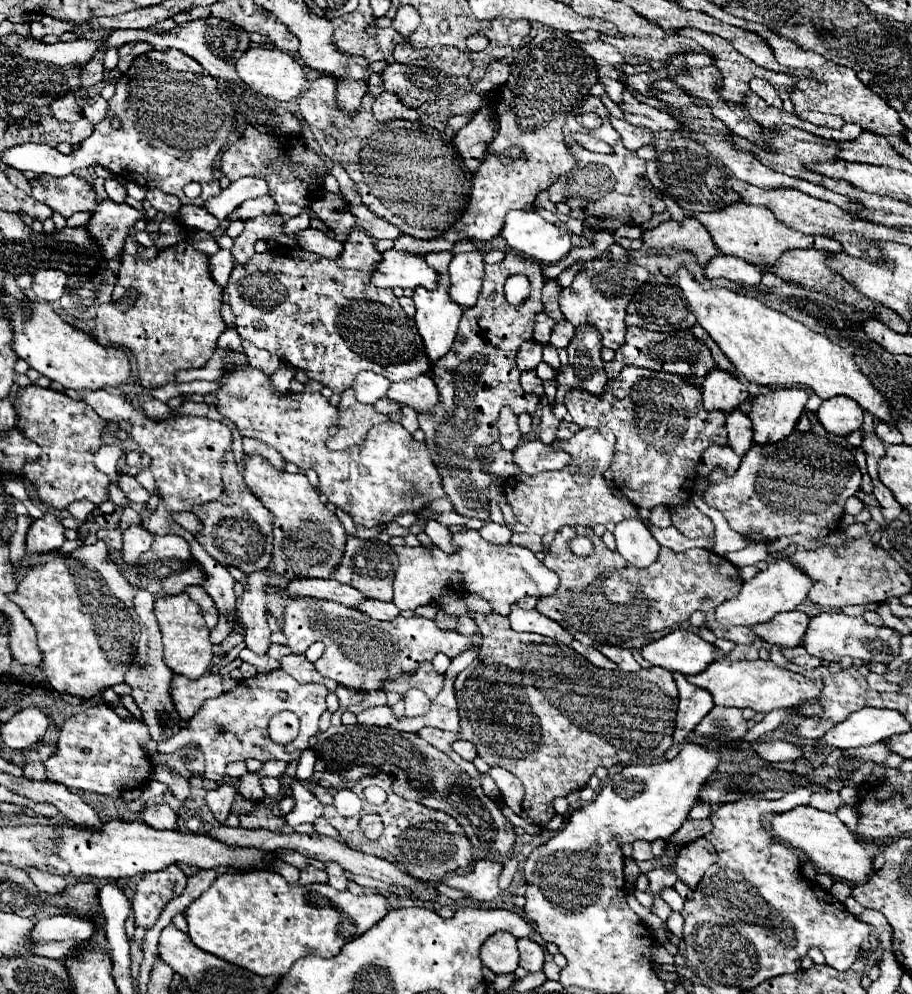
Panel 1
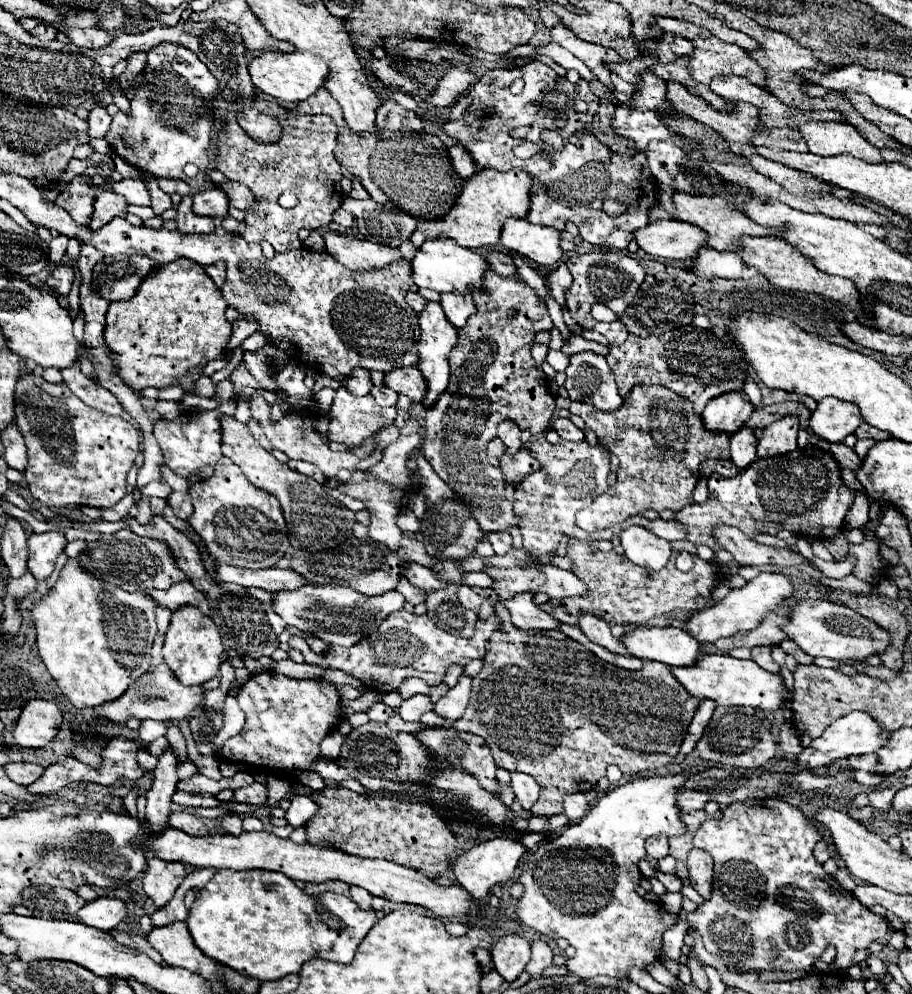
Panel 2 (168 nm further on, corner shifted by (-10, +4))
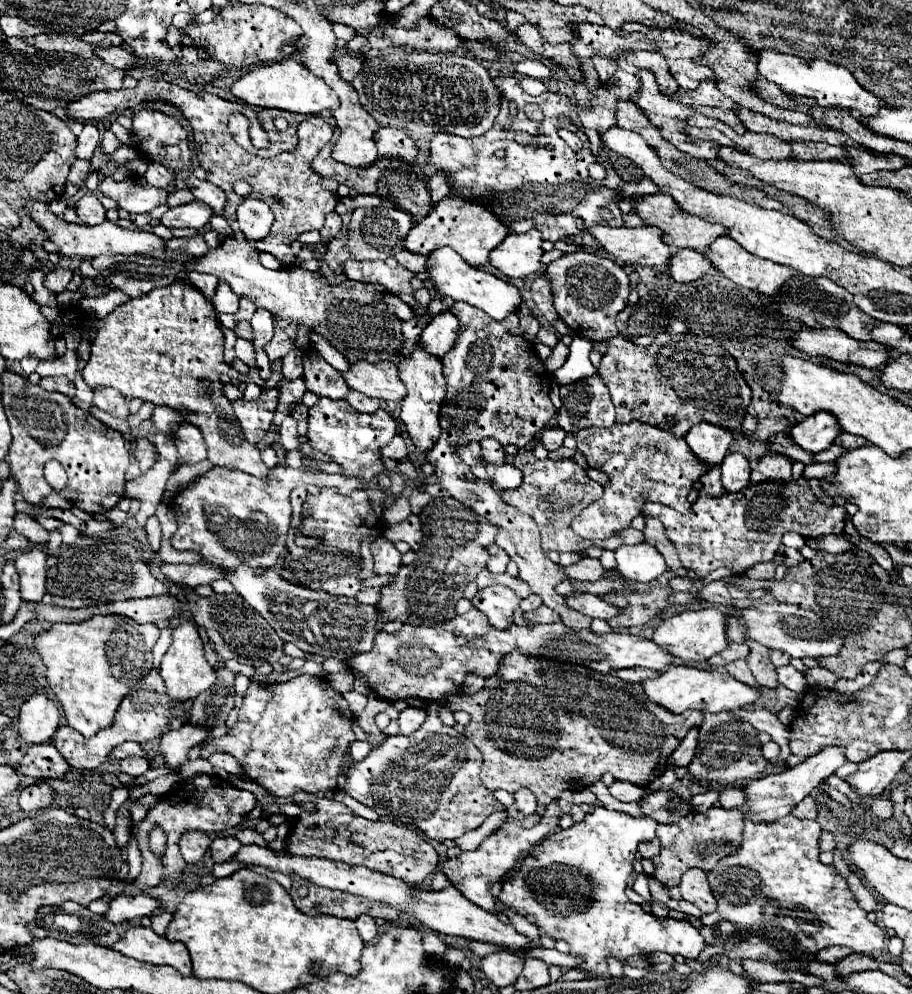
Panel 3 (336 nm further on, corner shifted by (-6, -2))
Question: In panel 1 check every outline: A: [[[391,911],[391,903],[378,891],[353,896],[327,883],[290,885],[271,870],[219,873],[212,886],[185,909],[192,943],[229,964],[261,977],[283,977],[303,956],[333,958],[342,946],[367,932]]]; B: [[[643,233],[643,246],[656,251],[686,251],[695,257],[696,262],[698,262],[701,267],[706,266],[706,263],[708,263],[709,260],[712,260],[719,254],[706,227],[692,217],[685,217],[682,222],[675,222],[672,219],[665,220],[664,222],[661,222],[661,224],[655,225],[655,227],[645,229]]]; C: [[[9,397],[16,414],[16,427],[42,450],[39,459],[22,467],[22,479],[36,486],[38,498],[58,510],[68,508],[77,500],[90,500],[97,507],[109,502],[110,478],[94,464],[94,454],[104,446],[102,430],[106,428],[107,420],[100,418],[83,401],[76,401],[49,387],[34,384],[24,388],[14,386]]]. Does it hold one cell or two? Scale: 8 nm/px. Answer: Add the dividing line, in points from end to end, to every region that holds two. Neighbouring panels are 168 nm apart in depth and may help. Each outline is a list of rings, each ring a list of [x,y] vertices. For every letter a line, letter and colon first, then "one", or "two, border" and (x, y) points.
A: one
B: one
C: one

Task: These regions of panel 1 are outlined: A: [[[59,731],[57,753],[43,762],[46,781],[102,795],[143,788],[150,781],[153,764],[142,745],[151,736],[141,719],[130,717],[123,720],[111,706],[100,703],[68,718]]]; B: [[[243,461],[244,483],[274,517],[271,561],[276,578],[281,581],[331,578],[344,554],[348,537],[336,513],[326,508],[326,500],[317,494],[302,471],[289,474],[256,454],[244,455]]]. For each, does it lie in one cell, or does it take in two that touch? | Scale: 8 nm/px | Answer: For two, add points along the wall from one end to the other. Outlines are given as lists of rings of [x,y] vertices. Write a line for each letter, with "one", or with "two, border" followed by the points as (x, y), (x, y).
A: one
B: one

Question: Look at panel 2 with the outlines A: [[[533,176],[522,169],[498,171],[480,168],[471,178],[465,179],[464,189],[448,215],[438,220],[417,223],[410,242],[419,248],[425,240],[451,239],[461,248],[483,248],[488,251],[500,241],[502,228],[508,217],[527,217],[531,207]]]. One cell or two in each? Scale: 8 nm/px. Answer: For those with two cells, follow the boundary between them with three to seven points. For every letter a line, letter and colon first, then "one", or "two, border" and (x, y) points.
A: one

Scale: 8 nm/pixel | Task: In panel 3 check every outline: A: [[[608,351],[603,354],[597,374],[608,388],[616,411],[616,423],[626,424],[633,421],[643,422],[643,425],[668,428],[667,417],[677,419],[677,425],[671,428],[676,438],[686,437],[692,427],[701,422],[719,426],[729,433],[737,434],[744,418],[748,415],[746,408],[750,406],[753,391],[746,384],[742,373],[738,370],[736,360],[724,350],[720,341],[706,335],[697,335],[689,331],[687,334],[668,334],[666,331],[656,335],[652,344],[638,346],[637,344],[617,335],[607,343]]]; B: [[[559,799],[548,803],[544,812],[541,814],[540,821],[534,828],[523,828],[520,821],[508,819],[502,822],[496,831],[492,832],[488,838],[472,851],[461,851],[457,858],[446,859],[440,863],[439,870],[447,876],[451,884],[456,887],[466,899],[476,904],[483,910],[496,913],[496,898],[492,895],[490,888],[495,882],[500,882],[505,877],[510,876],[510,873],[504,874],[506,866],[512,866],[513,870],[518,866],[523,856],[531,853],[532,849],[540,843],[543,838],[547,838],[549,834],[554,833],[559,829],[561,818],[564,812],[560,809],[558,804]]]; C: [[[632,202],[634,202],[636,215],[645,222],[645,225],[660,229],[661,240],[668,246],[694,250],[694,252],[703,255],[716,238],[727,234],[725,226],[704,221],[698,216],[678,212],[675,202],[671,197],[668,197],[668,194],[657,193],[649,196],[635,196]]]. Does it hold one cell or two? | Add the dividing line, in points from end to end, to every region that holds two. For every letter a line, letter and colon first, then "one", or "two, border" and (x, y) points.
A: one
B: one
C: one

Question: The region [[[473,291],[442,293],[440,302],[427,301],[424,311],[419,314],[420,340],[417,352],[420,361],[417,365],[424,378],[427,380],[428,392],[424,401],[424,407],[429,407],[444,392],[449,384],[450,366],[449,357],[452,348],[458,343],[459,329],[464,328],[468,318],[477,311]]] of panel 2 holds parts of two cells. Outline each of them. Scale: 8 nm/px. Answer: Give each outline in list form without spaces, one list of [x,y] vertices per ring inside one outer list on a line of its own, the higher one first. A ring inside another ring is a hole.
[[[473,291],[447,292],[442,293],[440,303],[444,309],[448,321],[454,324],[457,329],[462,329],[466,325],[468,318],[477,311]]]
[[[427,301],[424,311],[419,314],[420,340],[418,341],[417,352],[420,361],[417,365],[424,378],[427,380],[428,392],[424,401],[424,407],[429,407],[436,402],[436,399],[444,392],[449,384],[450,366],[449,357],[452,348],[458,343],[459,329],[448,321],[440,302]]]

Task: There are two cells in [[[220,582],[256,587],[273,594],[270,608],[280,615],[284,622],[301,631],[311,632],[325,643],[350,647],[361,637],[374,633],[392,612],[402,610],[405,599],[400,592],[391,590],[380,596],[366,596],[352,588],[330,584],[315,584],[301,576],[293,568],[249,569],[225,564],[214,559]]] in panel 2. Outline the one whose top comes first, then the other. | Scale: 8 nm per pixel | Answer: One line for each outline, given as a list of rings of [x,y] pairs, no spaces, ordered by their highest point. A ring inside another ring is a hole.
[[[214,559],[218,569],[217,578],[220,582],[238,584],[244,587],[256,587],[270,594],[277,594],[288,590],[298,590],[311,582],[293,568],[249,569],[225,564]]]
[[[310,583],[298,590],[275,594],[270,608],[289,626],[311,632],[325,643],[350,647],[361,637],[374,633],[389,614],[402,610],[404,604],[404,596],[396,590],[380,596],[366,596],[345,586]]]

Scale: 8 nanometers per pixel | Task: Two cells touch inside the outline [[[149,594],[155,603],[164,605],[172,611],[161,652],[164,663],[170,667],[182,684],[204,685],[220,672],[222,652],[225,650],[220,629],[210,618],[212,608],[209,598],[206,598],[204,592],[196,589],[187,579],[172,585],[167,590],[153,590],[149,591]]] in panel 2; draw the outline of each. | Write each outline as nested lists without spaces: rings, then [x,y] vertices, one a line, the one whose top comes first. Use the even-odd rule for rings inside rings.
[[[187,579],[172,585],[167,590],[153,590],[149,591],[149,594],[155,603],[164,605],[171,611],[177,610],[185,604],[191,604],[192,606],[196,605],[205,615],[210,616],[212,613],[209,598],[206,598],[204,592],[196,589]]]
[[[185,604],[172,611],[165,637],[161,652],[164,663],[182,684],[204,685],[220,672],[222,652],[225,650],[220,629],[216,627],[212,618],[200,611],[196,605]]]

